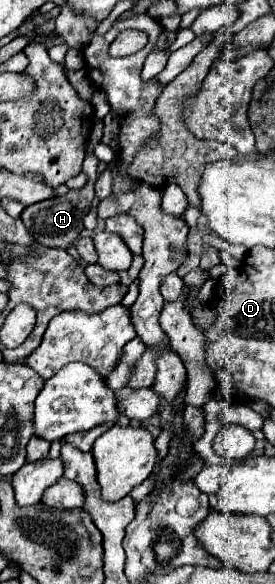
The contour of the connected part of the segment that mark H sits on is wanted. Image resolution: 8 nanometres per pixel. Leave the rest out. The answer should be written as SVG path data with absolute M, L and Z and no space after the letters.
M88 151L82 165L82 172L87 174L87 185L79 191L67 191L61 197L51 197L39 203L33 203L29 207L25 207L21 221L27 229L31 229L31 235L35 235L35 241L43 247L61 247L61 249L69 249L75 239L79 239L81 231L83 231L83 217L89 213L91 201L95 197L95 179L97 179L97 159L95 159L94 151Z

